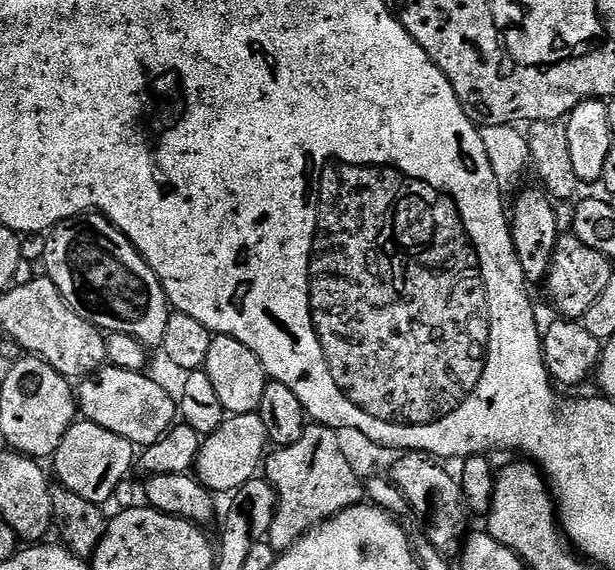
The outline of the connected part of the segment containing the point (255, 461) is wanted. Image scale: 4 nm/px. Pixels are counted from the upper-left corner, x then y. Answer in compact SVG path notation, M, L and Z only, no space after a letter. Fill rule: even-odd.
M260 413L235 414L226 417L217 431L204 435L201 450L197 454L195 477L214 495L232 495L234 490L247 484L247 480L258 477L267 457L265 446L269 445L267 428L263 428Z

